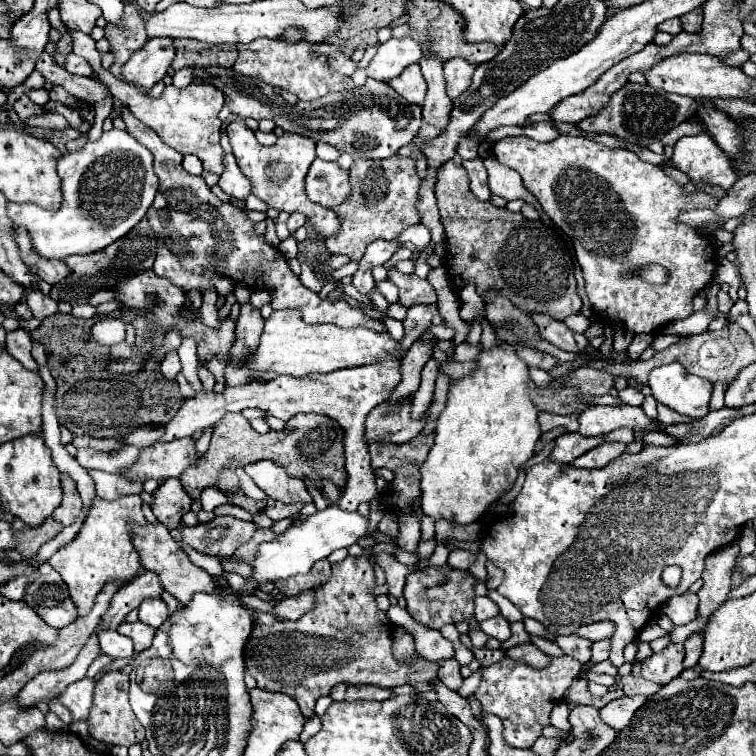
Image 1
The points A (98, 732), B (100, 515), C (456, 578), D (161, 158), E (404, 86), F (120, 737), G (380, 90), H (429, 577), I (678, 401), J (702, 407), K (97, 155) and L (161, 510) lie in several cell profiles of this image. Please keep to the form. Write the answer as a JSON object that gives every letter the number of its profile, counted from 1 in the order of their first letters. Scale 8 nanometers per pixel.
{"A":1,"B":2,"C":3,"D":4,"E":5,"F":1,"G":6,"H":3,"I":7,"J":7,"K":8,"L":9}

